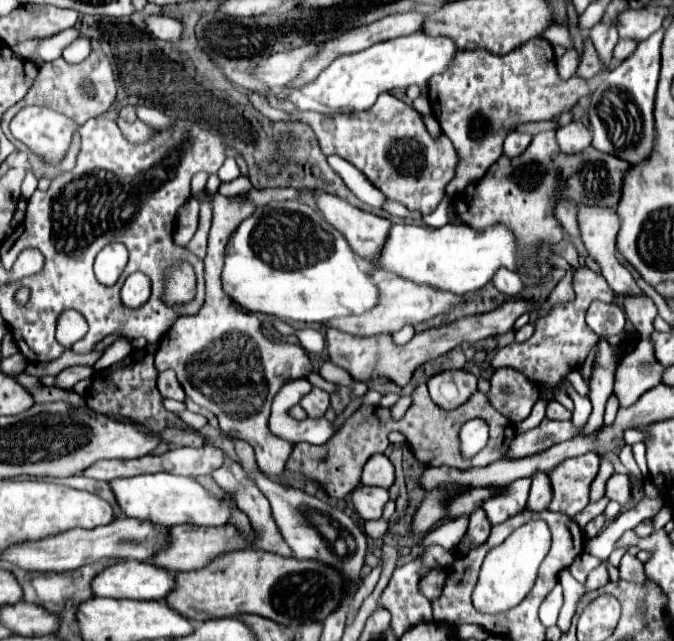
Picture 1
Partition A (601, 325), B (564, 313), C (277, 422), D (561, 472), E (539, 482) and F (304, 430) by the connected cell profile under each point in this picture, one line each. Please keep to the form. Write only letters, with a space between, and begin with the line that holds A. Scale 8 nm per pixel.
A
B
C F
D
E

